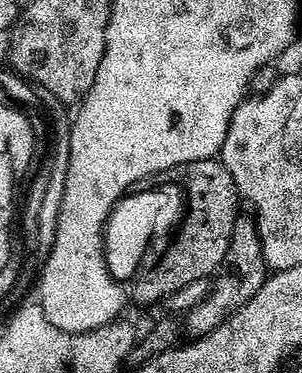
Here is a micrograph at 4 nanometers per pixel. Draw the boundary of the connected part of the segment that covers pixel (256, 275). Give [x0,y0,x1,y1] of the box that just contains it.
[183,214,267,337]

